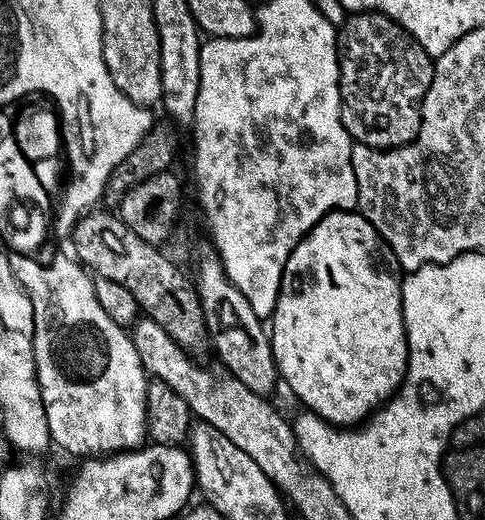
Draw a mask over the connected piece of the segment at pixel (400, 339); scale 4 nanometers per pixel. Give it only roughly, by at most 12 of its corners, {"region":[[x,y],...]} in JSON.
{"region":[[357,211],[290,252],[279,378],[339,427],[406,376],[402,277]]}

